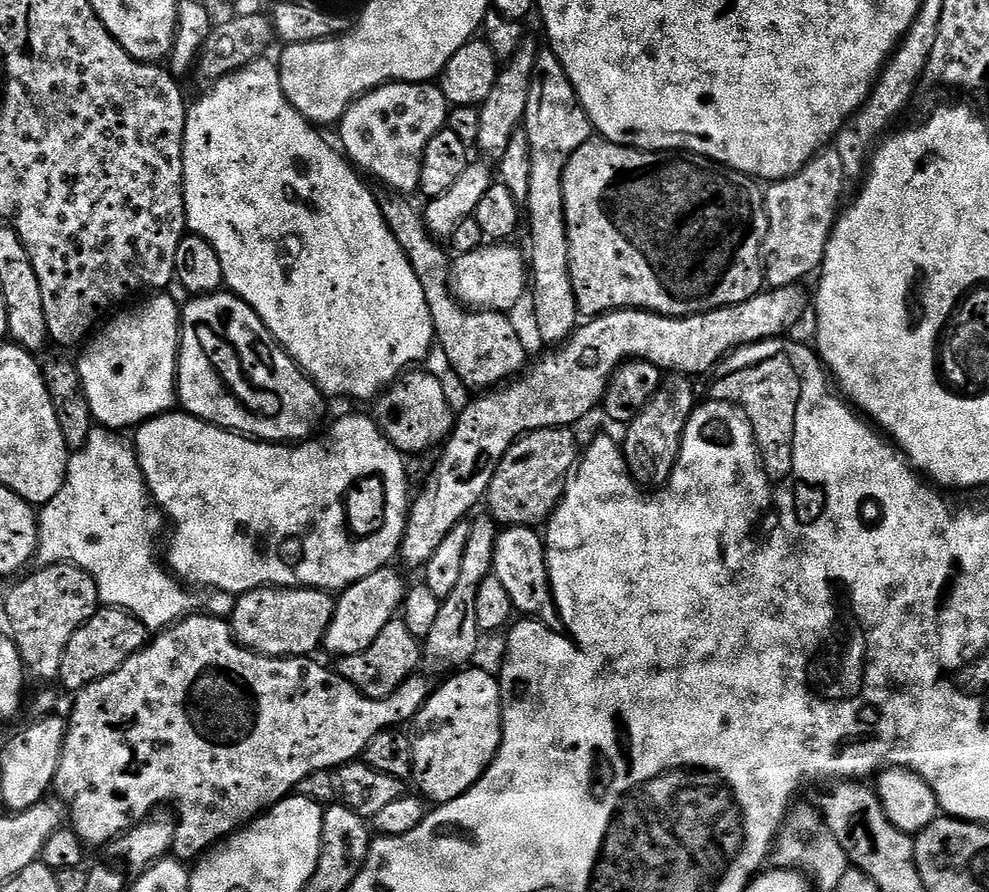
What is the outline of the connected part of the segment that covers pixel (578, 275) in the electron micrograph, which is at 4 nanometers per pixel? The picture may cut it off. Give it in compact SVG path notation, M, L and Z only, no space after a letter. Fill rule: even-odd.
M603 138L587 140L566 162L564 181L564 213L566 214L566 234L570 242L570 282L574 286L574 298L578 302L581 317L605 316L623 308L644 308L647 312L657 312L663 316L693 316L738 302L746 302L765 291L764 283L764 243L768 233L768 215L764 205L765 189L753 177L735 172L722 164L713 164L703 158L693 158L679 150L671 152L647 152L644 148L627 148Z

